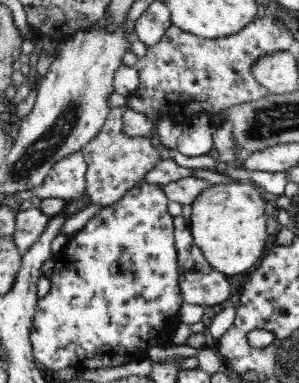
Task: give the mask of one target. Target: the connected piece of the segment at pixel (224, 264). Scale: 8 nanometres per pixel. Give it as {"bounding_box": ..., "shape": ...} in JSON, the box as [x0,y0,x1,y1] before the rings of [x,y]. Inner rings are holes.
{"bounding_box":[188,182,272,276],"shape":[[[245,182],[211,183],[195,197],[188,225],[194,243],[215,270],[227,276],[247,273],[262,259],[272,243],[265,231],[266,198],[261,189]]]}

